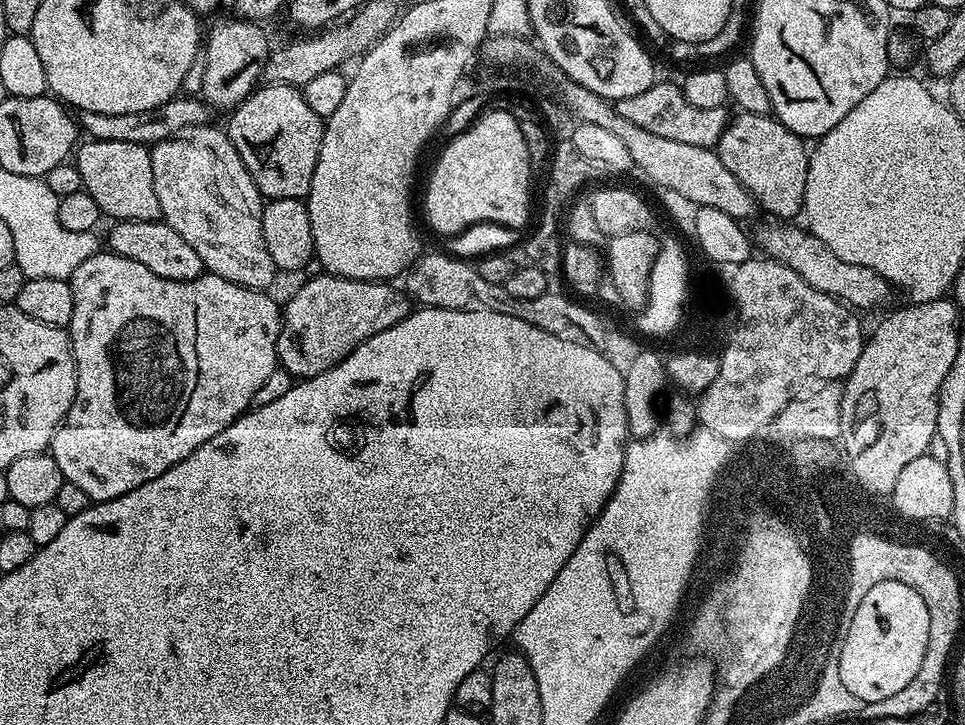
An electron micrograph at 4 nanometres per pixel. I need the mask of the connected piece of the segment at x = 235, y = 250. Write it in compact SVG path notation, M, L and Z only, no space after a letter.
M212 127L190 128L186 134L151 145L154 194L158 194L160 214L165 224L178 230L178 234L194 246L198 258L202 258L205 269L211 275L226 278L243 288L264 290L278 276L276 264L262 238L265 201L241 162L238 150L234 150L227 131L223 127Z

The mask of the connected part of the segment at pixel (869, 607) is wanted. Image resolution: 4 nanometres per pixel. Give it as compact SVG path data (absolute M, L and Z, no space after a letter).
M878 582L859 603L854 616L842 632L841 656L838 658L838 671L842 683L862 702L881 702L903 690L918 673L922 658L925 657L926 642L930 642L930 614L926 602L910 586L902 582Z

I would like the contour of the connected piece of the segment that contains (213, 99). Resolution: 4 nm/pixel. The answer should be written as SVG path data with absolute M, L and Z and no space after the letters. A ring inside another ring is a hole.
M233 19L233 24L216 24L212 33L207 33L206 47L202 56L208 61L204 64L204 73L200 76L200 92L205 104L213 109L231 110L252 95L261 83L264 74L264 63L268 61L270 47L268 36L259 23ZM208 48L208 49L207 49Z

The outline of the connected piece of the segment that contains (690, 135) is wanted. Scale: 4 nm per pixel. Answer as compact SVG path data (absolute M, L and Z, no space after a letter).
M657 82L642 90L642 94L630 94L615 101L614 105L618 114L626 118L626 122L634 122L634 126L642 126L642 130L650 130L650 134L659 134L662 138L671 138L674 142L686 142L686 146L715 149L730 119L727 107L702 110L698 106L690 106L679 83Z

